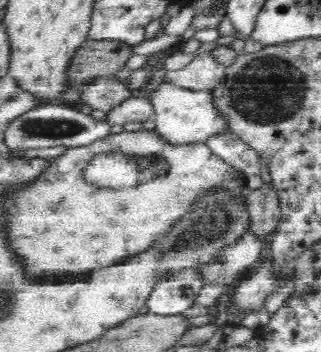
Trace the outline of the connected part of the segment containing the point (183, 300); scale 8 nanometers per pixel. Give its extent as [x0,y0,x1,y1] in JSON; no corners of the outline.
[144,267,204,317]

